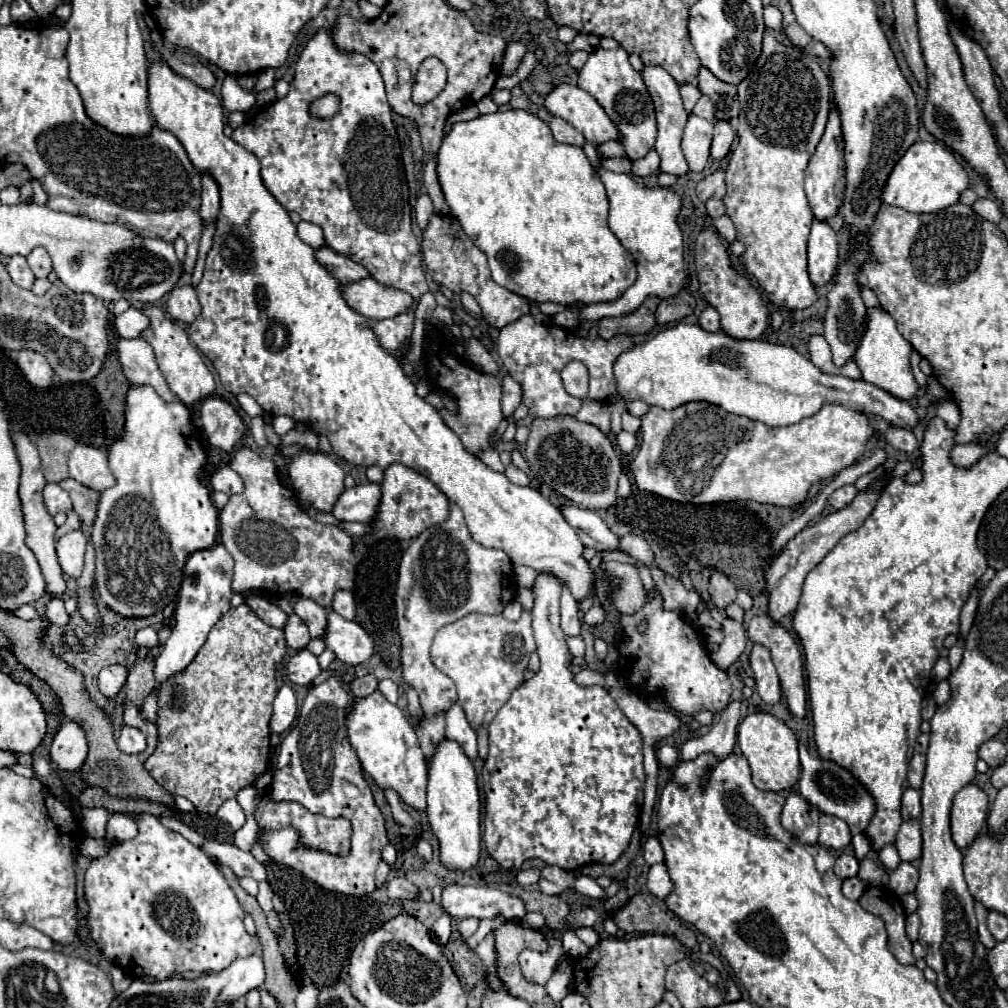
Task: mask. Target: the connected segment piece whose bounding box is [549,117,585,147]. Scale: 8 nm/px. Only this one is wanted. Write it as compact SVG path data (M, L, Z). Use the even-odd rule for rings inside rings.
M553 117L549 127L551 127L551 131L553 131L553 135L559 143L567 143L567 145L575 145L575 147L585 145L585 137L573 125L569 125L567 121L563 121L559 117Z

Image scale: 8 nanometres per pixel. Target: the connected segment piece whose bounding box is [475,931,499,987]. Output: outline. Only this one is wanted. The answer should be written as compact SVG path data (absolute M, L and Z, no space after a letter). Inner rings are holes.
M493 931L479 943L475 953L483 959L485 971L489 973L489 985L491 987L499 987L499 981L495 977L495 963L493 963L493 959L495 959L495 935L493 935Z

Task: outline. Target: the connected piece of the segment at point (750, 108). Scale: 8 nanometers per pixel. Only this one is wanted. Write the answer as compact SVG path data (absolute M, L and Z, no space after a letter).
M769 33L763 35L763 53L757 59L749 77L739 83L739 143L729 157L727 195L723 203L731 217L737 239L745 245L741 265L753 275L773 305L783 305L789 311L807 309L817 301L815 285L807 273L807 237L813 223L813 213L803 191L803 177L809 157L823 135L831 109L831 81L819 61L801 49L787 47L775 41Z

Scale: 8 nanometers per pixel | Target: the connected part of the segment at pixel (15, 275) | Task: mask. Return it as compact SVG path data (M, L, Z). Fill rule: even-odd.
M13 255L13 257L9 259L9 263L7 263L7 271L9 271L13 283L17 283L17 285L23 287L23 289L31 289L33 281L35 281L35 275L33 275L33 271L29 269L27 259L25 259L23 255Z

